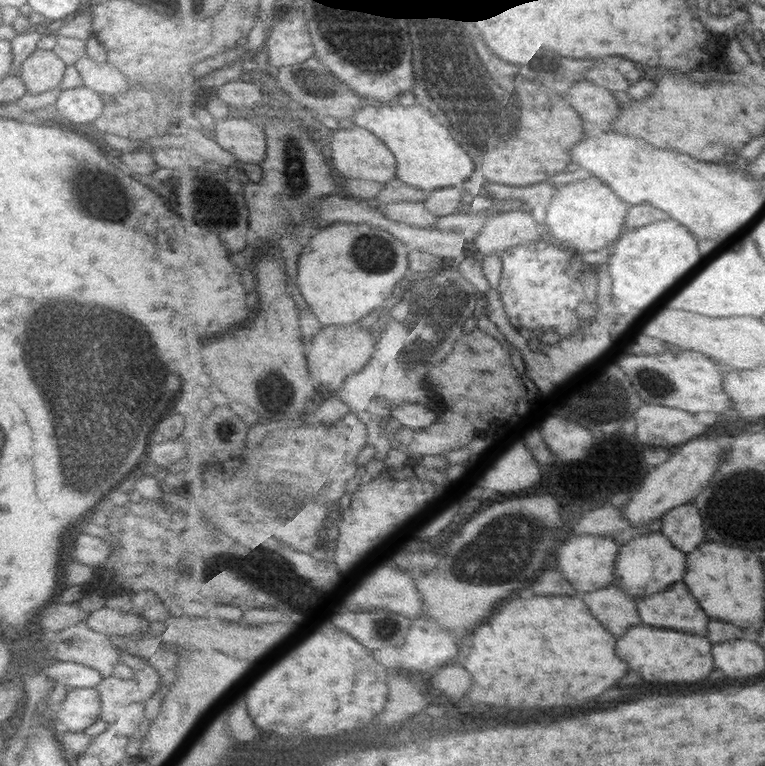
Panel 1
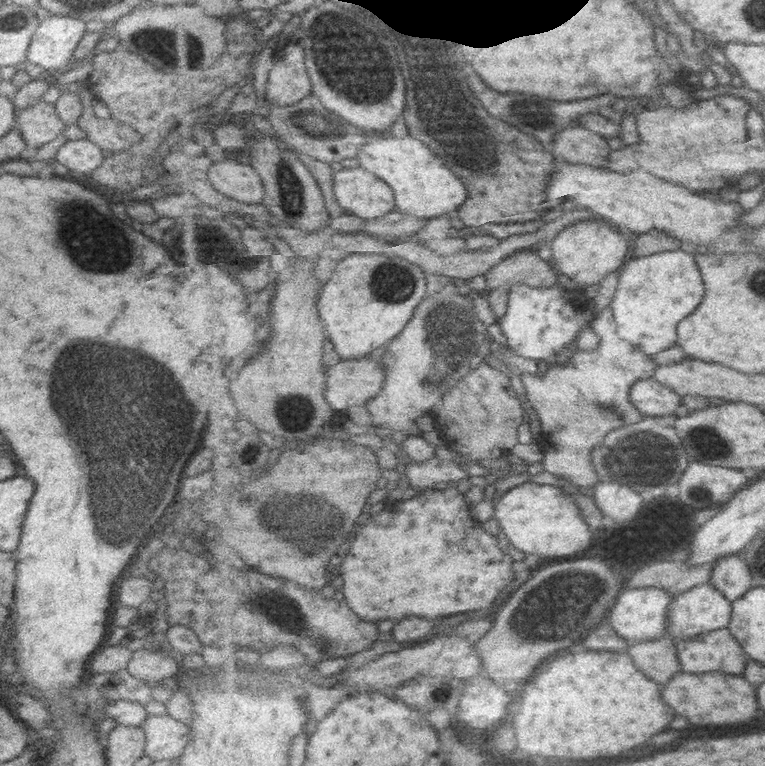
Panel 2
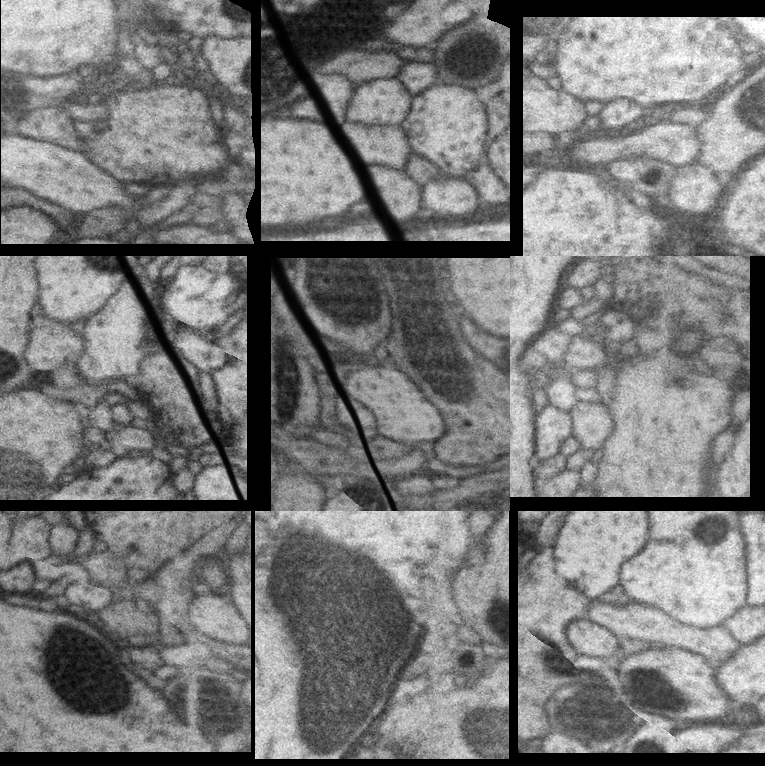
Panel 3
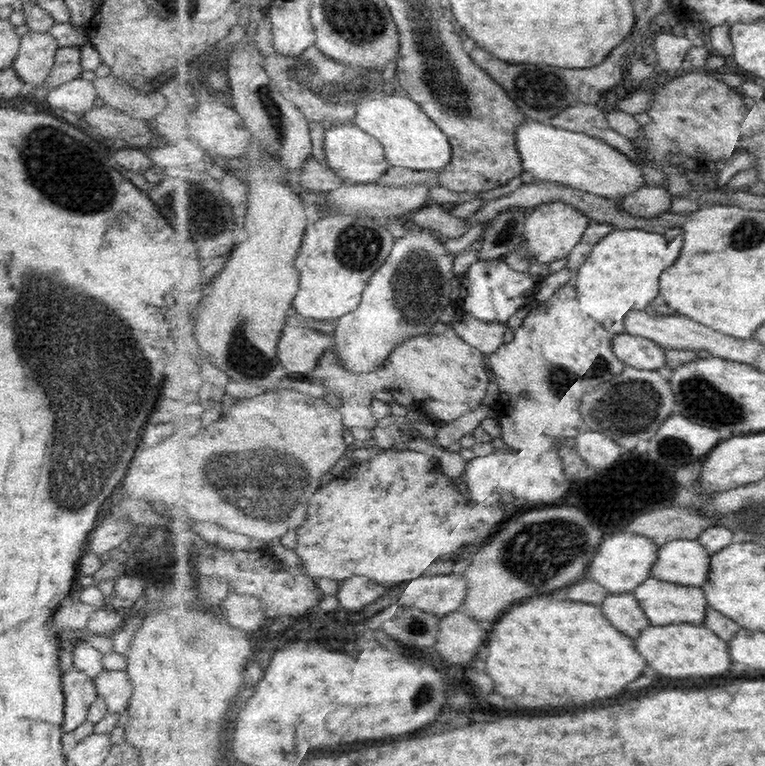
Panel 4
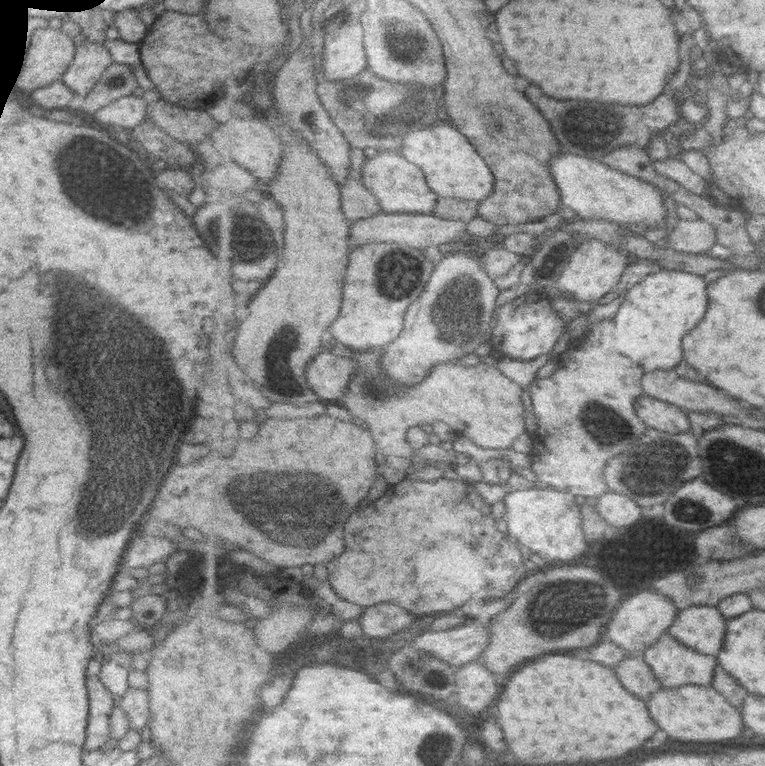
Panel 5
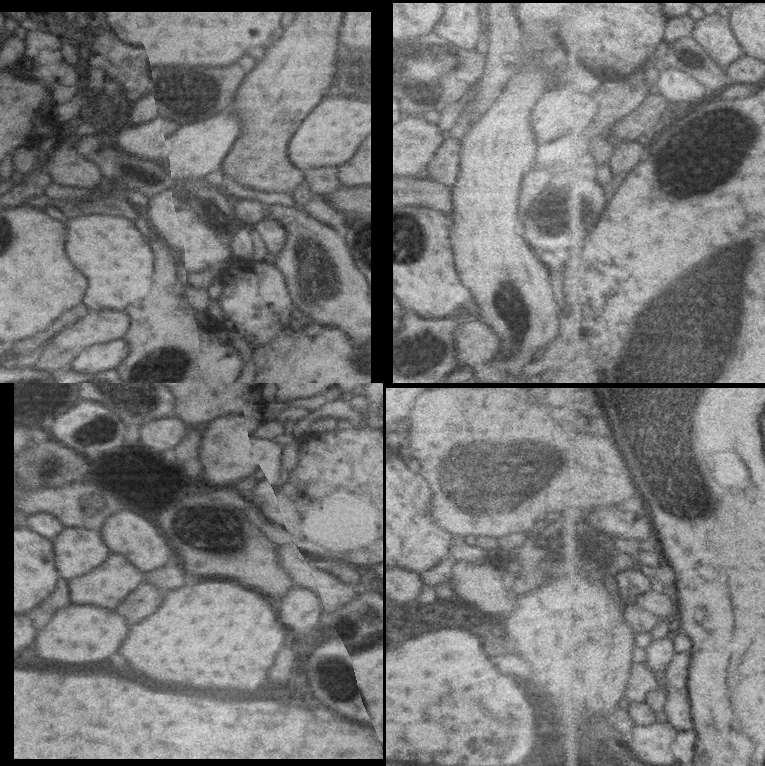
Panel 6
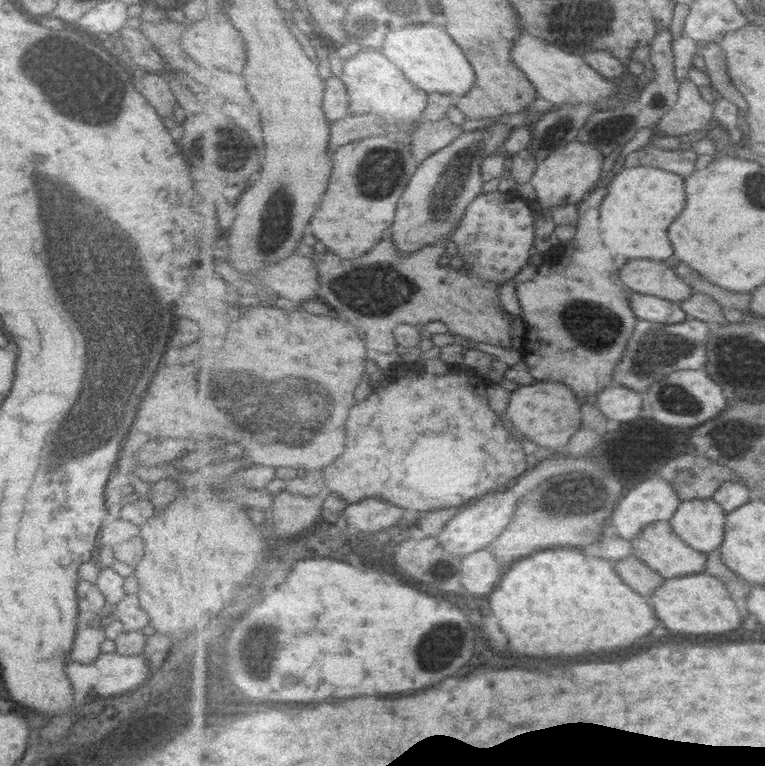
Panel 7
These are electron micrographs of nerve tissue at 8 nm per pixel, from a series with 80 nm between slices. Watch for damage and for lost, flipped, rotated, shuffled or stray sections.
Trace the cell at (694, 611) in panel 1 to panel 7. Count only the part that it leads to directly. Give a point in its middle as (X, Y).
(660, 546)

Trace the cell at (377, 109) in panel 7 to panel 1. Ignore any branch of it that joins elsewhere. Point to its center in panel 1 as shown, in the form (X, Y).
(357, 153)

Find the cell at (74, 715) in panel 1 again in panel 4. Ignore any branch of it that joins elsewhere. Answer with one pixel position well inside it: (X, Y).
(79, 691)

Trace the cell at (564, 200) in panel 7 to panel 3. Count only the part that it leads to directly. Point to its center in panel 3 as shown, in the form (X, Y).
(16, 234)

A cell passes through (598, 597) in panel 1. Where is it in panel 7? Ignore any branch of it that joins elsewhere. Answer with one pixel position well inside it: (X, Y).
(635, 571)

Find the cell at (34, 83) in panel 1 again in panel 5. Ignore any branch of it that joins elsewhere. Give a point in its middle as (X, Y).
(89, 62)

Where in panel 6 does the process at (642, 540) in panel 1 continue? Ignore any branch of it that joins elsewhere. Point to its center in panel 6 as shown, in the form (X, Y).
(75, 551)

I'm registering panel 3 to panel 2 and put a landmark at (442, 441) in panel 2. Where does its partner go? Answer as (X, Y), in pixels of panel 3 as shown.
(145, 412)

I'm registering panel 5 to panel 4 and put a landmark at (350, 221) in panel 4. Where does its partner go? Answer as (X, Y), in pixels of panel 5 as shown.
(392, 250)

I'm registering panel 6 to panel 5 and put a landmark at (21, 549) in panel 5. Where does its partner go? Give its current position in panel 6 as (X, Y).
(758, 529)

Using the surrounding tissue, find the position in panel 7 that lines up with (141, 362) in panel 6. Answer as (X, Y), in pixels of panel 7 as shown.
(612, 314)

